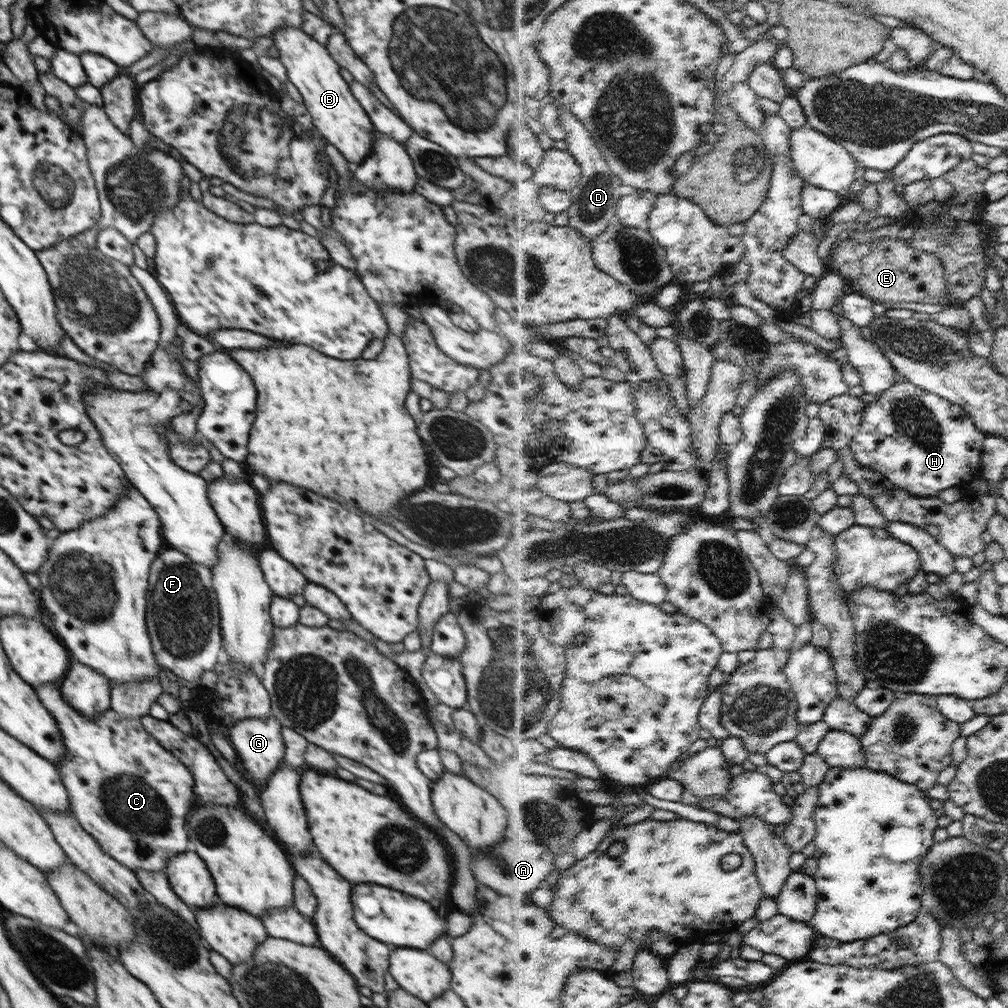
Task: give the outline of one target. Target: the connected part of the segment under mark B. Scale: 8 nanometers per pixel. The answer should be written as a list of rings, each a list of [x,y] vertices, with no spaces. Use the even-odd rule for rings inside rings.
[[[293,26],[276,30],[271,36],[278,48],[278,59],[286,68],[289,81],[300,91],[316,132],[335,146],[348,163],[362,164],[373,152],[375,139],[372,133],[375,129],[362,105],[352,96],[349,85],[342,79],[339,65],[330,57],[328,49],[301,28]]]

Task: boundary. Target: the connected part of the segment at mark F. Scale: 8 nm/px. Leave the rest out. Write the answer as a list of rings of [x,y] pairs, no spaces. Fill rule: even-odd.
[[[165,548],[151,565],[146,591],[145,619],[157,663],[163,670],[170,670],[185,681],[197,682],[199,687],[203,672],[216,670],[218,654],[224,643],[218,600],[211,579],[211,570],[206,566],[192,562],[190,557],[178,550]]]

